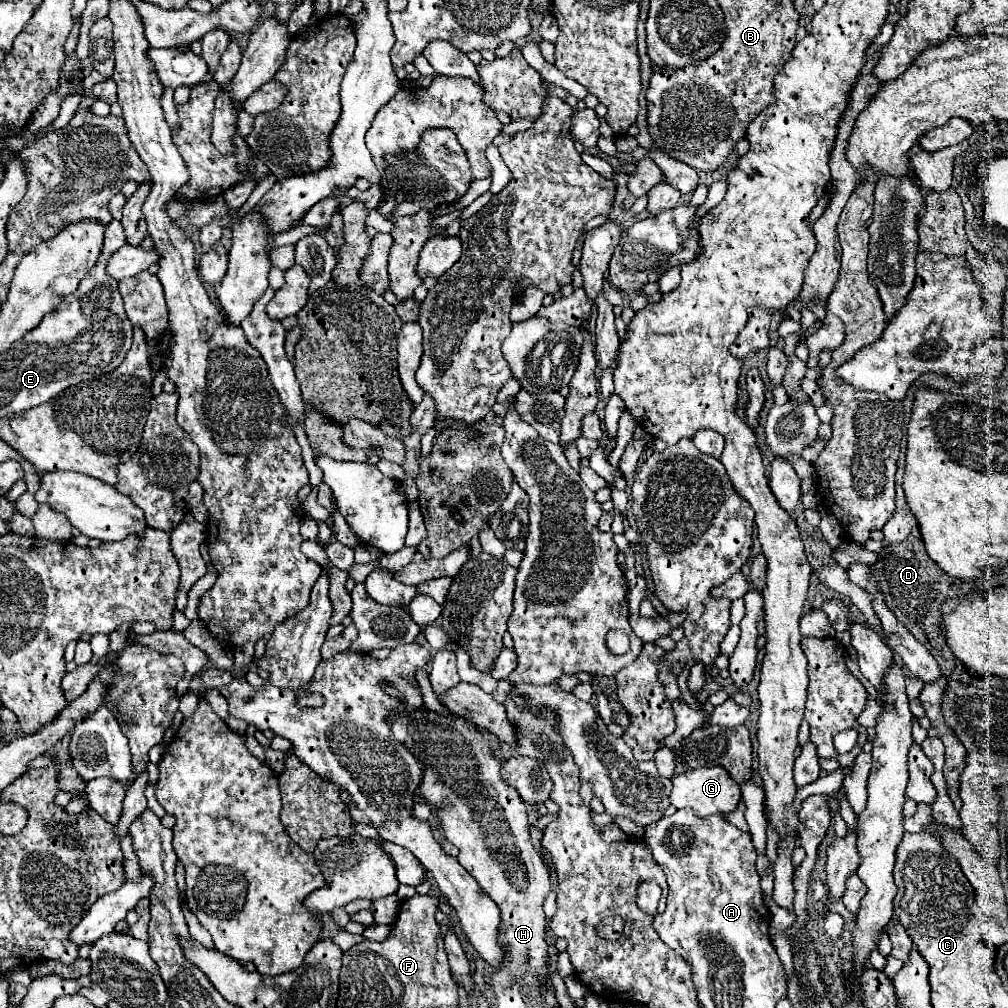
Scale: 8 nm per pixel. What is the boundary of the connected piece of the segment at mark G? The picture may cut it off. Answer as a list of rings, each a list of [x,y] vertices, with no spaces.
[[[720,765],[690,769],[682,775],[676,775],[672,779],[672,783],[674,783],[674,789],[670,793],[670,803],[676,809],[690,807],[698,817],[708,817],[708,815],[716,815],[716,813],[730,813],[730,811],[736,809],[736,805],[742,799],[740,785]]]

